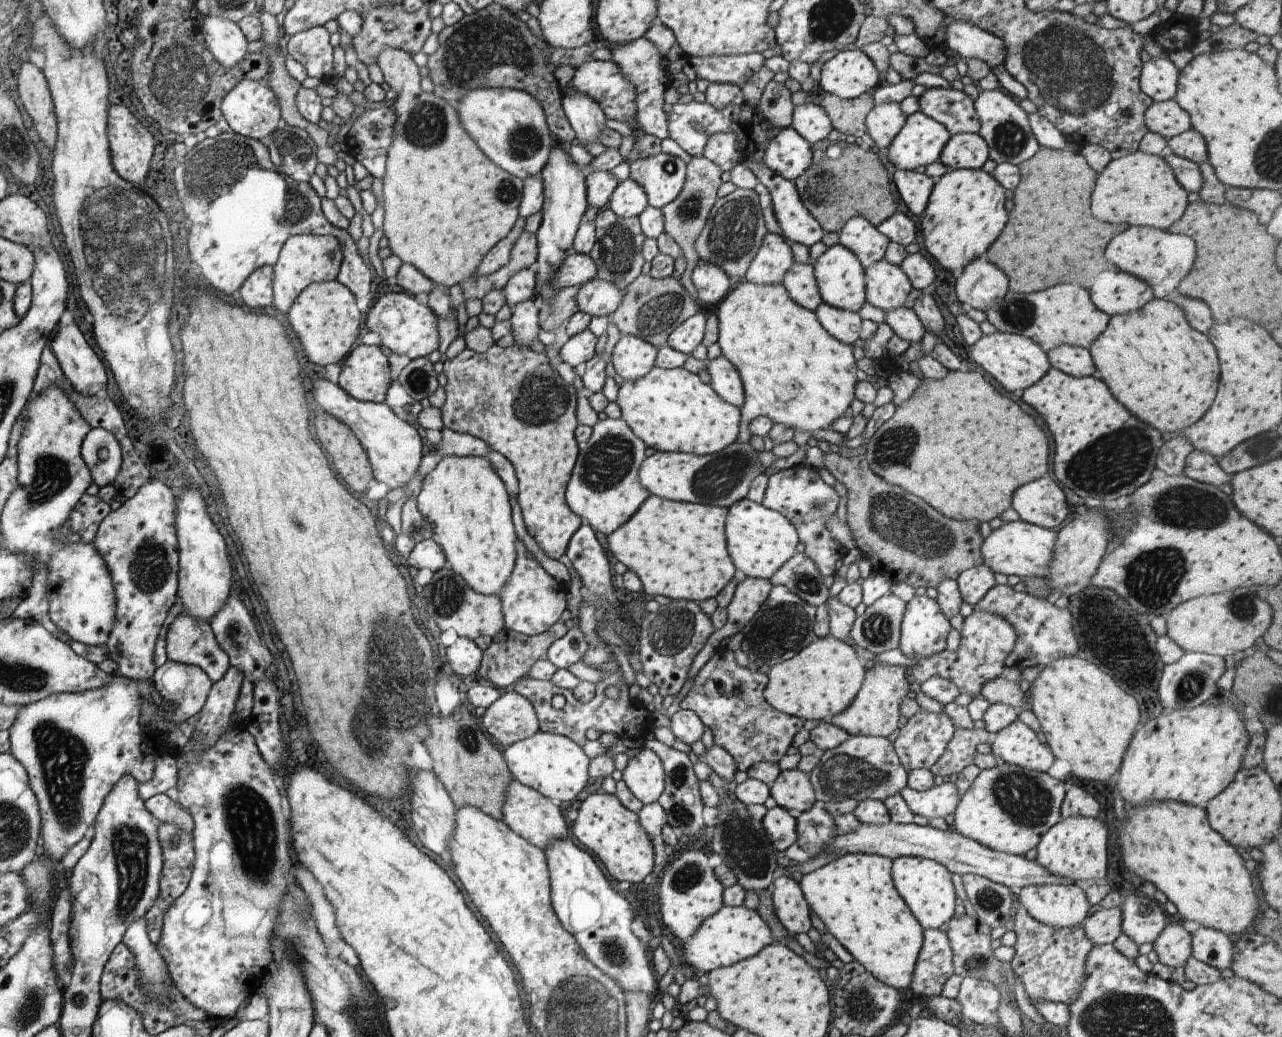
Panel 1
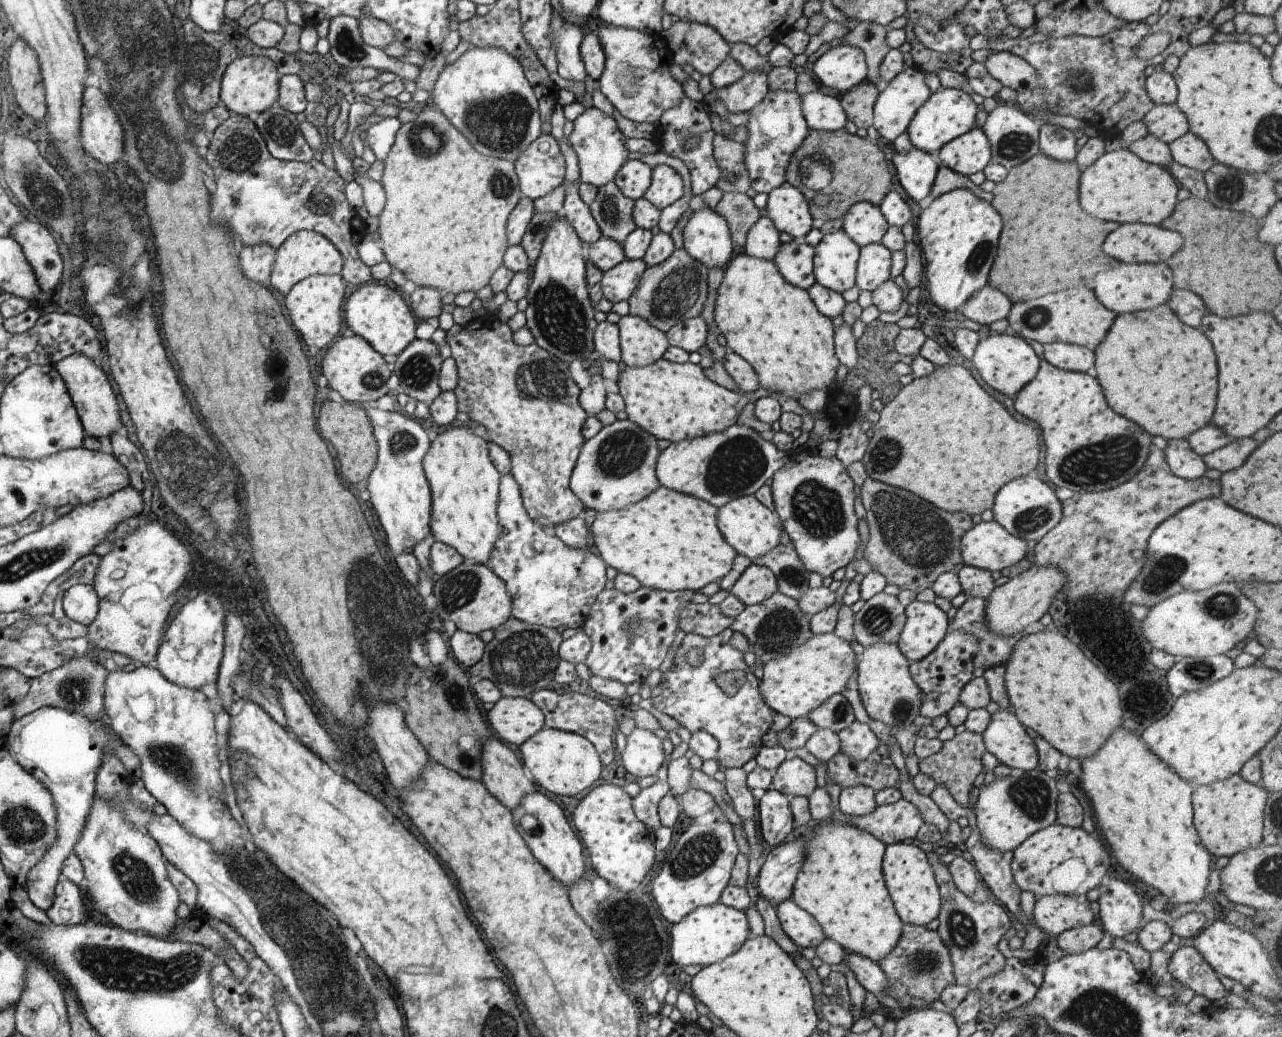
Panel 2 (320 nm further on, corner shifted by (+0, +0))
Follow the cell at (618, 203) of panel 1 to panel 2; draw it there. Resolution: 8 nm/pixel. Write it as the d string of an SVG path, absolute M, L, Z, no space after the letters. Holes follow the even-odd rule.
M627 160L618 169L613 181L628 198L637 201L650 186L652 171L653 168L642 160Z

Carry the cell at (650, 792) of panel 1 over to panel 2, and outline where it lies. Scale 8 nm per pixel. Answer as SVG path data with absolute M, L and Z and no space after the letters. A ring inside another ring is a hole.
M635 727L621 753L625 769L639 778L657 774L664 762L664 746L654 731Z

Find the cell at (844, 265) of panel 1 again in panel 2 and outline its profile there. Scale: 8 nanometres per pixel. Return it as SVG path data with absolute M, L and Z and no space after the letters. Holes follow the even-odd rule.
M842 228L828 232L815 246L813 273L816 282L842 294L855 285L861 248Z

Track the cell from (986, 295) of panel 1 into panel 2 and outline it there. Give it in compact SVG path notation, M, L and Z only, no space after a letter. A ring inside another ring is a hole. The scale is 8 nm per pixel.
M989 284L974 293L960 308L966 319L989 326L1007 318L1013 302L1003 292Z

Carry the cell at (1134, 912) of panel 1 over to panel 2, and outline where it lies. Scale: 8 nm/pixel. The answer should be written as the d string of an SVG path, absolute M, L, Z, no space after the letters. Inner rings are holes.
M1108 876L1098 886L1101 895L1097 900L1099 904L1099 915L1105 934L1113 938L1124 938L1130 934L1139 924L1143 915L1143 904L1141 896L1128 883Z

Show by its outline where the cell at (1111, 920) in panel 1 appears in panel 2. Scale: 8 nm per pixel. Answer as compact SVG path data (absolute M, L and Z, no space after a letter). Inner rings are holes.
M1092 924L1060 933L1055 938L1055 943L1066 955L1077 955L1096 948L1096 944L1104 935L1106 935L1104 930Z

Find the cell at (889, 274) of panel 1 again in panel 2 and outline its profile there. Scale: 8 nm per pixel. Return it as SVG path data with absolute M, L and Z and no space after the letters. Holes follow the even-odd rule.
M881 242L863 246L857 262L855 284L872 292L886 279L891 278L891 252Z

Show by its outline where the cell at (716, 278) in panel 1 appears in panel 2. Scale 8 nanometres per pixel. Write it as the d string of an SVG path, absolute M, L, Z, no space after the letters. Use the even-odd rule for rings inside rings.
M710 207L694 211L683 230L684 248L705 267L726 268L735 253L726 219Z

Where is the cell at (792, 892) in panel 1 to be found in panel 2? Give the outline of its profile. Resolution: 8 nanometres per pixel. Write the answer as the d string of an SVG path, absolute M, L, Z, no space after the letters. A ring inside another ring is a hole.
M792 898L781 902L776 912L783 931L802 951L811 946L816 948L825 939L823 928L814 916L800 908Z

